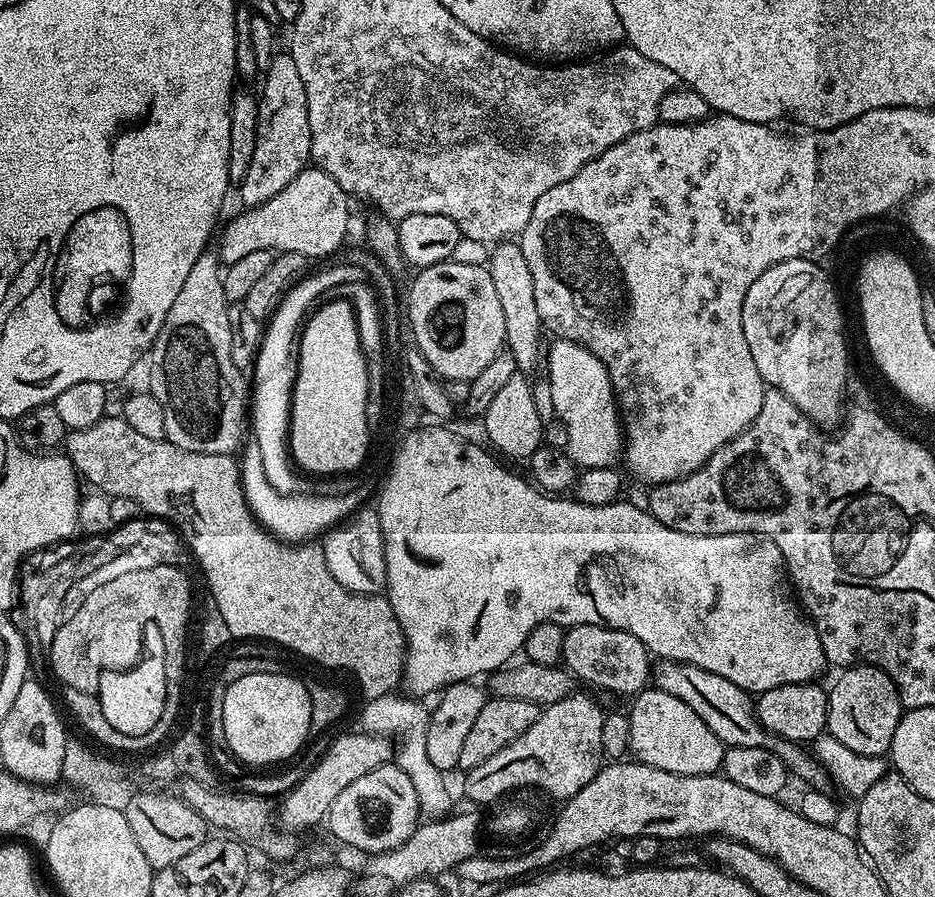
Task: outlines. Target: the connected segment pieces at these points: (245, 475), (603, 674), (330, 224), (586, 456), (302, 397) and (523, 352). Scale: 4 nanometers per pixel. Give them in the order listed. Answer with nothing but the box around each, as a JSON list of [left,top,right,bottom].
[[239,438,361,542],[563,624,650,697],[218,166,350,265],[546,340,622,469],[291,298,370,477],[486,242,542,374]]

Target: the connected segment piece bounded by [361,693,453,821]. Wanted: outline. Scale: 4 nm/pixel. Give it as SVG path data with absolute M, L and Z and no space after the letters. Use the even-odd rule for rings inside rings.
M388 693L386 695L380 695L378 698L367 700L363 703L361 727L365 731L372 732L376 735L386 735L390 738L395 738L394 762L410 778L410 782L413 783L414 792L418 797L421 817L427 821L441 820L453 811L452 796L445 782L447 780L445 773L438 770L430 758L427 757L426 730L428 729L430 712L427 707L424 708L421 704L423 704L421 701L402 694Z

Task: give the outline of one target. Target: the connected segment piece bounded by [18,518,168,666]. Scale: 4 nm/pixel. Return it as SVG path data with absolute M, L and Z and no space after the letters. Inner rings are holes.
M137 518L109 527L109 532L104 532L101 536L64 542L25 559L18 573L18 609L20 608L20 616L24 619L24 645L28 647L28 658L33 665L48 664L50 646L54 646L54 634L58 634L66 619L64 603L67 602L72 588L78 587L87 576L94 575L99 568L106 567L111 560L118 559L123 552L128 552L147 540L155 541L164 532L167 522L155 518Z

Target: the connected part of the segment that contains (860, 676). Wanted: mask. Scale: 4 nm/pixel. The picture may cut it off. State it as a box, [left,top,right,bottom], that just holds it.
[827,662,902,756]

